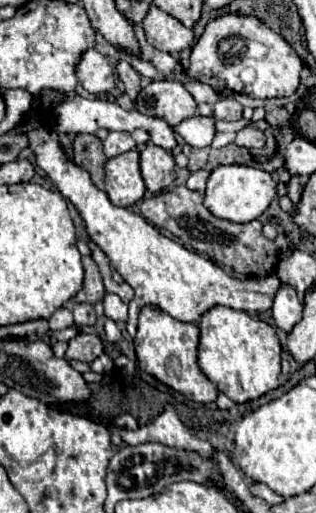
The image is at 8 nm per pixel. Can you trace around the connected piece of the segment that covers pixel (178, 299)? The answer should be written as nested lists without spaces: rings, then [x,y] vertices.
[[[39,127],[31,131],[29,147],[35,151],[37,165],[49,175],[55,189],[77,207],[81,219],[85,221],[89,237],[103,249],[109,263],[119,271],[125,283],[129,283],[135,289],[135,297],[129,303],[129,321],[127,321],[129,337],[135,337],[137,315],[145,305],[155,305],[161,311],[169,313],[173,319],[185,323],[197,323],[203,317],[203,313],[207,313],[217,305],[239,309],[253,317],[259,317],[261,313],[271,309],[273,297],[281,287],[277,275],[261,279],[247,277],[243,281],[235,279],[229,273],[225,273],[215,261],[201,257],[193,251],[187,251],[183,245],[161,235],[141,215],[113,205],[107,193],[99,191],[91,183],[89,173],[85,169],[65,159],[57,141],[57,133],[51,127]]]

